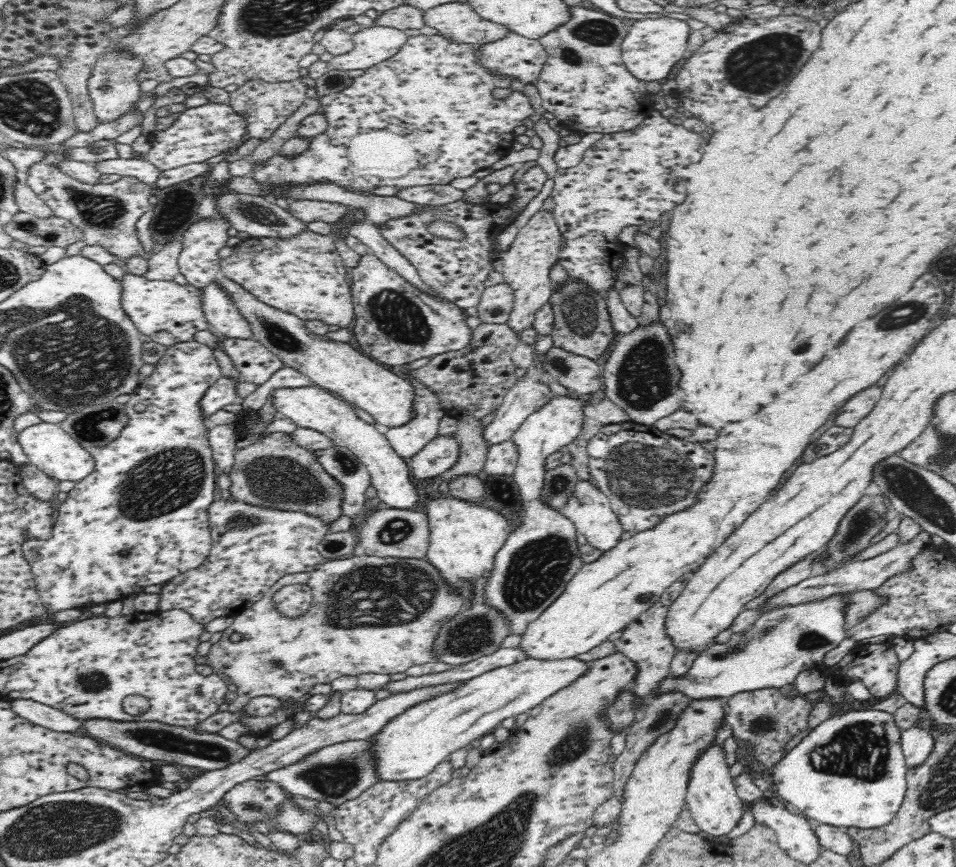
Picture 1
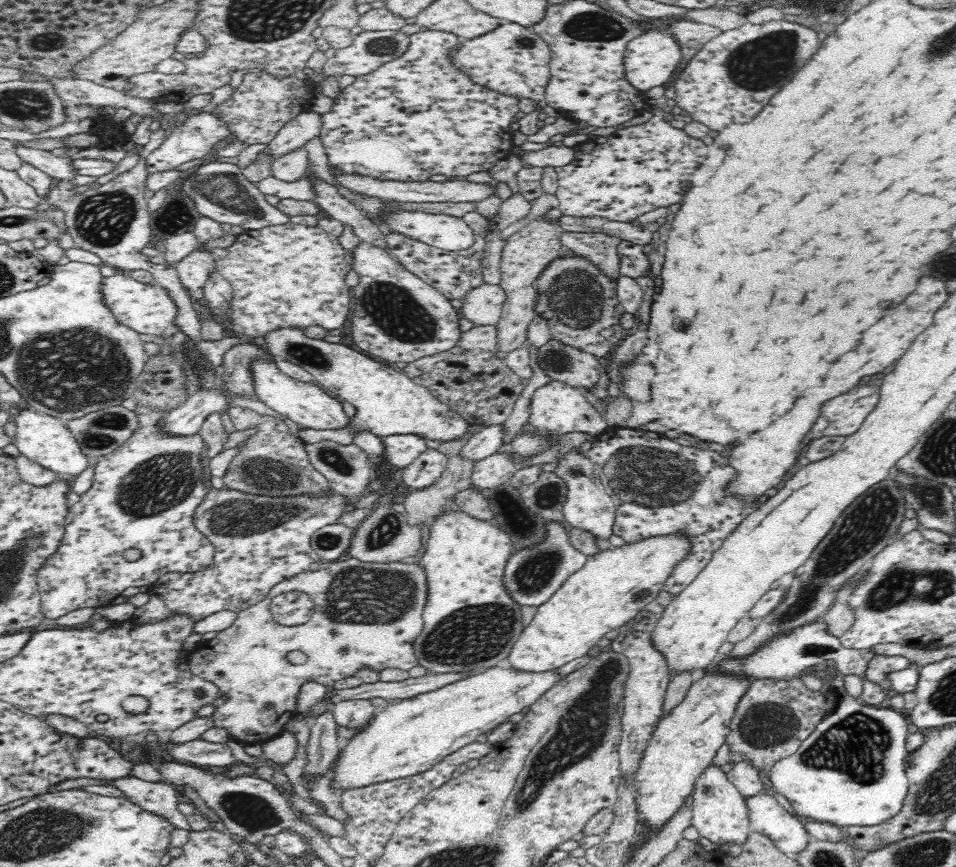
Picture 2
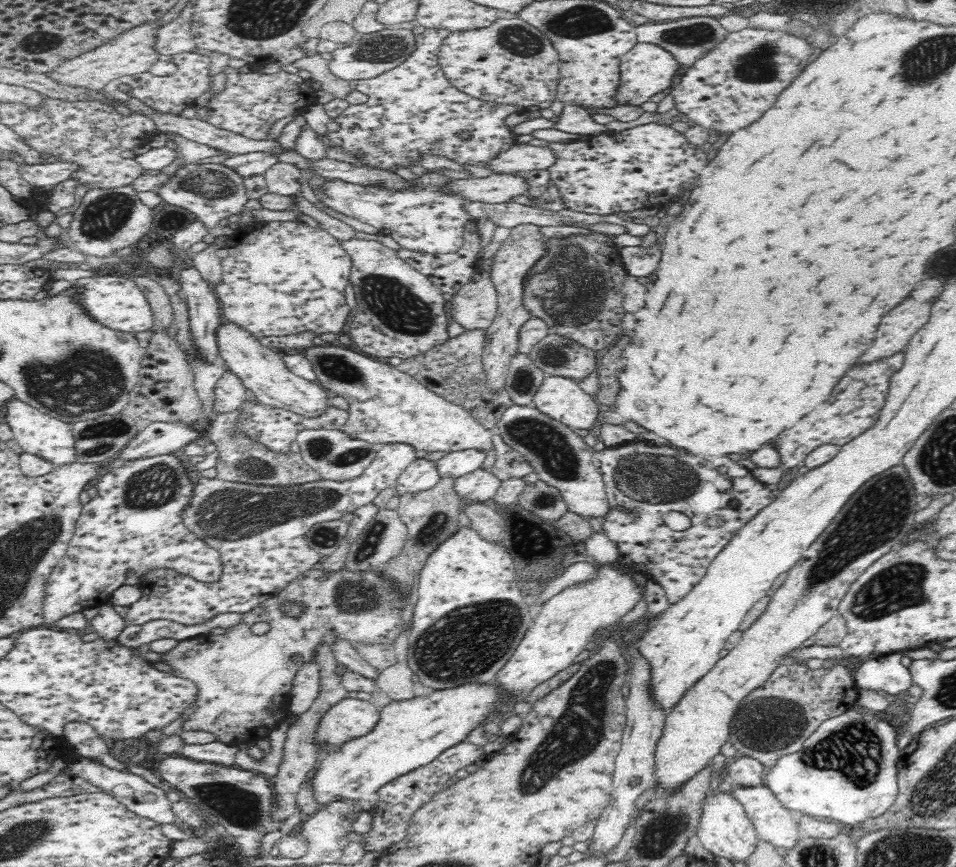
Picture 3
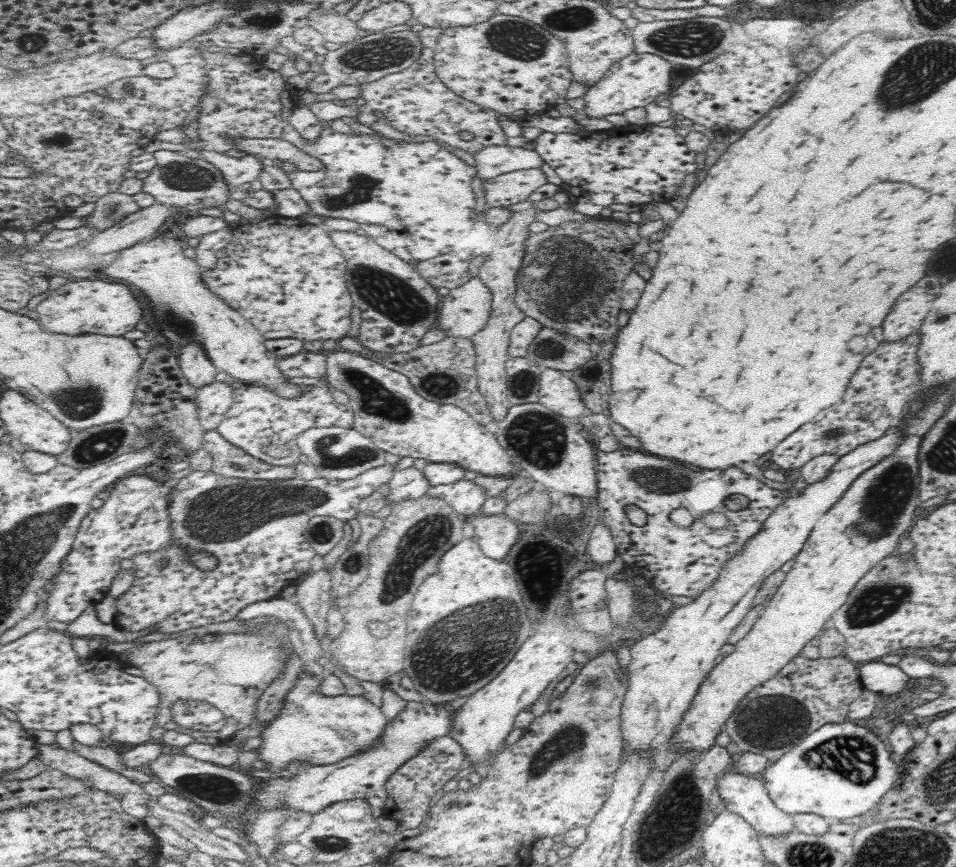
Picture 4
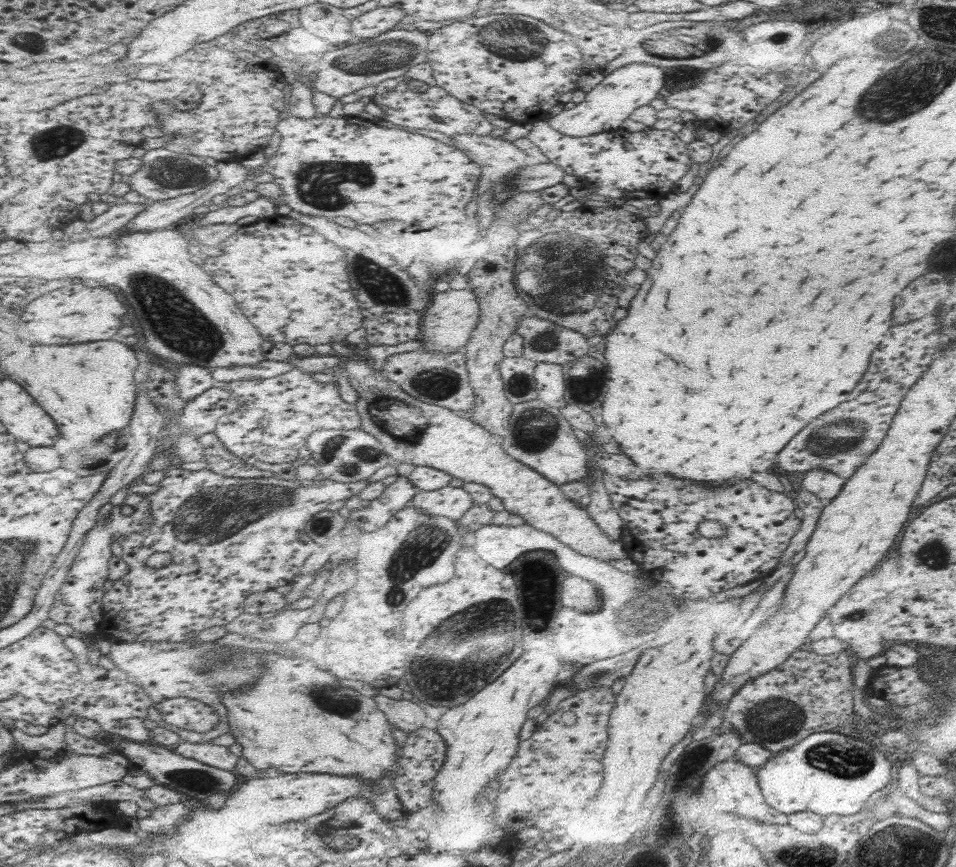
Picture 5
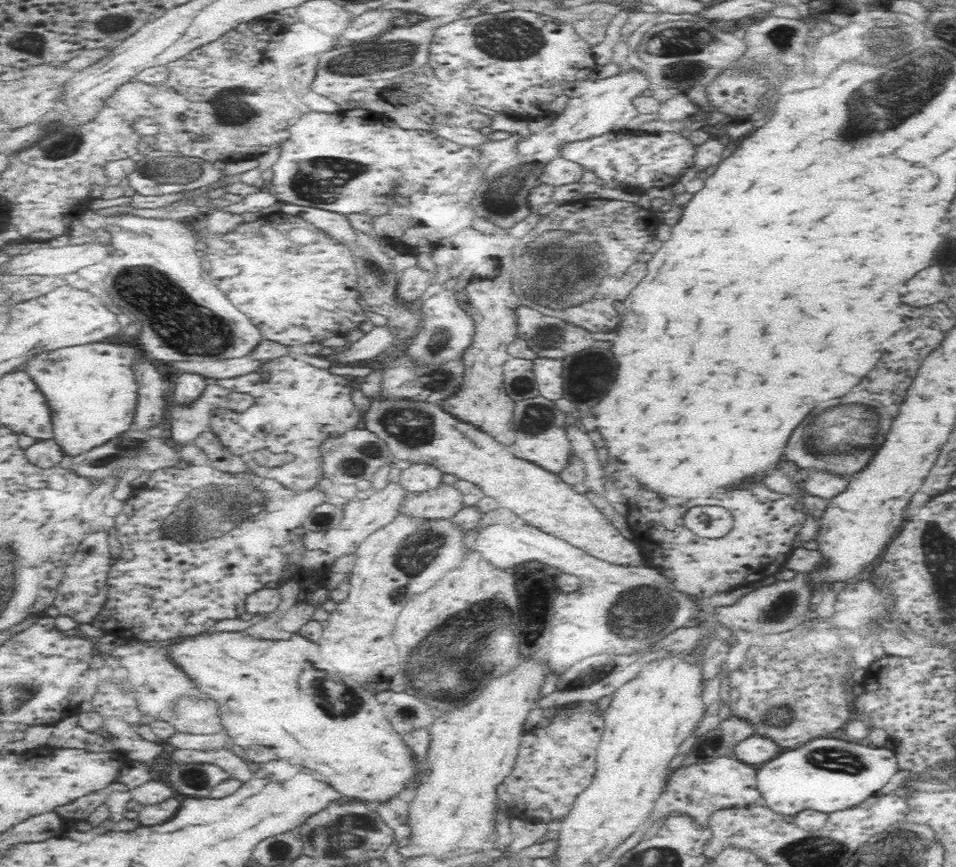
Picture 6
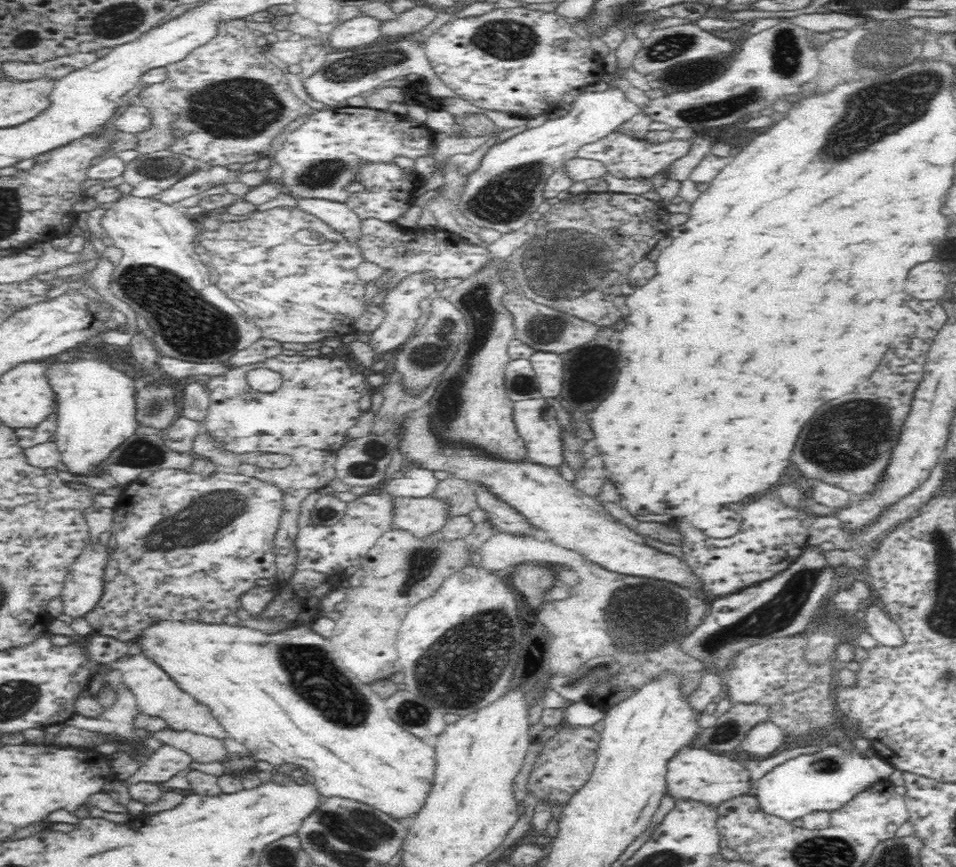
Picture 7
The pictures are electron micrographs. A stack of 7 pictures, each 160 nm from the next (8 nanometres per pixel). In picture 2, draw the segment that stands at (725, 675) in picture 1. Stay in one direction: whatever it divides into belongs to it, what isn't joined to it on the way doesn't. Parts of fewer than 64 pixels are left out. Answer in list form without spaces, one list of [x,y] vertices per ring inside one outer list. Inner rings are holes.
[[[818,620],[805,627],[798,627],[786,634],[774,637],[769,643],[766,643],[762,648],[759,648],[754,654],[747,656],[745,659],[718,658],[708,670],[717,667],[717,670],[745,674],[745,676],[751,676],[754,679],[788,680],[792,676],[801,676],[814,664],[832,660],[842,674],[861,676],[863,690],[859,697],[868,706],[875,707],[877,704],[882,704],[889,694],[886,688],[880,687],[878,683],[867,679],[867,668],[875,655],[877,654],[873,648],[863,648],[862,650],[844,648],[838,637],[826,633],[826,623]]]

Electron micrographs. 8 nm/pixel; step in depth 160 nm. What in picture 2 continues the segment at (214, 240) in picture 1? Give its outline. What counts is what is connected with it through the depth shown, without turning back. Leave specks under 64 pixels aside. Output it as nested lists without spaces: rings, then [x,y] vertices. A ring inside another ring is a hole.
[[[196,250],[188,253],[188,256],[174,264],[190,300],[203,307],[200,315],[205,315],[213,320],[217,320],[217,318],[209,308],[204,287],[212,270],[217,270],[216,261],[210,251],[202,250],[200,252]]]

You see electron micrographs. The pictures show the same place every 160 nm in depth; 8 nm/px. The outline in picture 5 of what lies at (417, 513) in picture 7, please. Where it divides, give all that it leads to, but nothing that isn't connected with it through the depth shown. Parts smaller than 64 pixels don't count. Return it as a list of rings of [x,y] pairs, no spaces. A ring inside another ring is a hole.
[[[456,483],[438,490],[418,490],[410,502],[410,506],[420,509],[422,513],[457,521],[473,505],[470,493]]]

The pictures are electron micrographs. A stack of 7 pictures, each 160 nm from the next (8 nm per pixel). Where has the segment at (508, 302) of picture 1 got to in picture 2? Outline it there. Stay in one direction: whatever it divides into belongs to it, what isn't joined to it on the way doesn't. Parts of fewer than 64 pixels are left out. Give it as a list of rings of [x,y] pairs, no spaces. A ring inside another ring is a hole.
[[[483,282],[466,292],[458,309],[460,316],[476,326],[494,325],[500,320],[505,292],[500,285]]]

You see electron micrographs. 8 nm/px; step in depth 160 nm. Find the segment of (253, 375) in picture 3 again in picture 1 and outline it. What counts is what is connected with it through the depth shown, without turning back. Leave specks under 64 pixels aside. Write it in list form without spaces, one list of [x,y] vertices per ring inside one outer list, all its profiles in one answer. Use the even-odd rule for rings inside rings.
[[[313,384],[300,388],[274,388],[270,395],[278,416],[290,419],[297,427],[311,428],[317,434],[326,435],[329,443],[345,446],[354,452],[366,465],[371,486],[377,490],[377,497],[388,507],[405,509],[416,504],[418,494],[410,478],[408,463],[396,454],[383,430],[360,420],[346,401]]]

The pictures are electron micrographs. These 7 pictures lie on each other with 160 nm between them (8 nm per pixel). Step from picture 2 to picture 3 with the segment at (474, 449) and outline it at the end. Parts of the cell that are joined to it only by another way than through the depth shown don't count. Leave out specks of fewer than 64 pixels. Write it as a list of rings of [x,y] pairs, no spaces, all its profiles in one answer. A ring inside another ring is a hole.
[[[474,449],[446,453],[436,461],[436,469],[438,469],[441,479],[453,478],[456,480],[480,469],[484,458],[486,458],[486,453]]]

